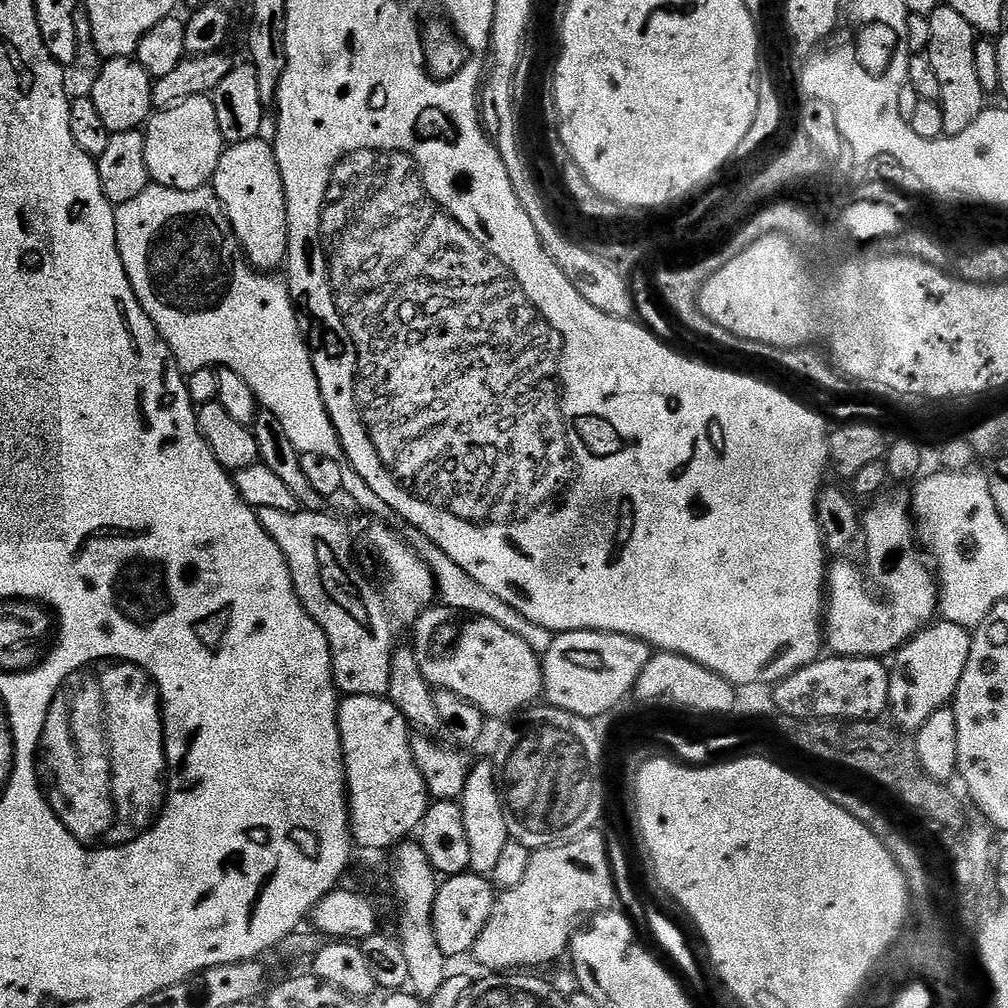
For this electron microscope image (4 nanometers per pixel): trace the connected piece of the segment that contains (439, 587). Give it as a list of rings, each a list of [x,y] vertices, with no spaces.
[[[412,530],[409,533],[406,536],[408,543],[428,563],[436,579],[436,591],[439,599],[447,607],[459,612],[468,612],[472,616],[490,618],[490,622],[498,622],[498,626],[506,626],[506,630],[510,630],[510,634],[518,634],[518,638],[522,638],[522,642],[526,642],[526,646],[530,646],[538,654],[550,650],[553,632],[530,622],[530,618],[518,614],[518,610],[514,610],[514,606],[502,602],[502,598],[498,598],[498,594],[490,594],[490,590],[486,590],[486,586],[474,582],[474,578],[470,578],[470,574],[466,574],[466,570],[462,570],[462,566],[458,566],[458,562],[454,562],[454,558],[450,558],[438,545],[427,540],[421,532]]]

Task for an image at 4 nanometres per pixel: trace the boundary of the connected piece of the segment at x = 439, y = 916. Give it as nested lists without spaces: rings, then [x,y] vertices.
[[[471,870],[461,876],[449,876],[437,887],[432,921],[438,946],[445,958],[467,957],[471,953],[478,942],[478,934],[482,934],[482,930],[486,930],[486,922],[490,922],[497,895],[497,889],[489,877],[478,876]]]

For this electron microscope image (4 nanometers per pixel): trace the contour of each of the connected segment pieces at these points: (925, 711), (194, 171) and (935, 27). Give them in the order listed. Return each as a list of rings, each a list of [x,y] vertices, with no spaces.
[[[941,619],[940,624],[936,623],[932,622],[921,628],[899,652],[895,653],[894,661],[896,660],[896,665],[891,665],[890,668],[890,673],[895,677],[895,684],[893,684],[893,697],[889,698],[888,702],[891,715],[896,715],[896,720],[901,724],[901,726],[899,725],[901,729],[915,730],[921,728],[930,718],[930,714],[934,714],[939,708],[945,707],[955,697],[958,682],[966,670],[966,662],[972,645],[972,636],[969,629],[952,624],[946,619]]]
[[[211,95],[191,96],[168,108],[153,111],[146,121],[143,133],[149,177],[155,183],[174,190],[198,190],[205,187],[211,181],[226,147],[222,130],[218,130],[218,118],[214,114],[214,102]]]
[[[943,6],[934,9],[930,22],[930,46],[926,55],[934,66],[934,75],[938,77],[940,87],[940,109],[944,119],[944,135],[957,136],[982,114],[986,107],[986,94],[982,82],[978,82],[978,66],[974,66],[974,54],[978,33],[958,14],[958,10]]]

